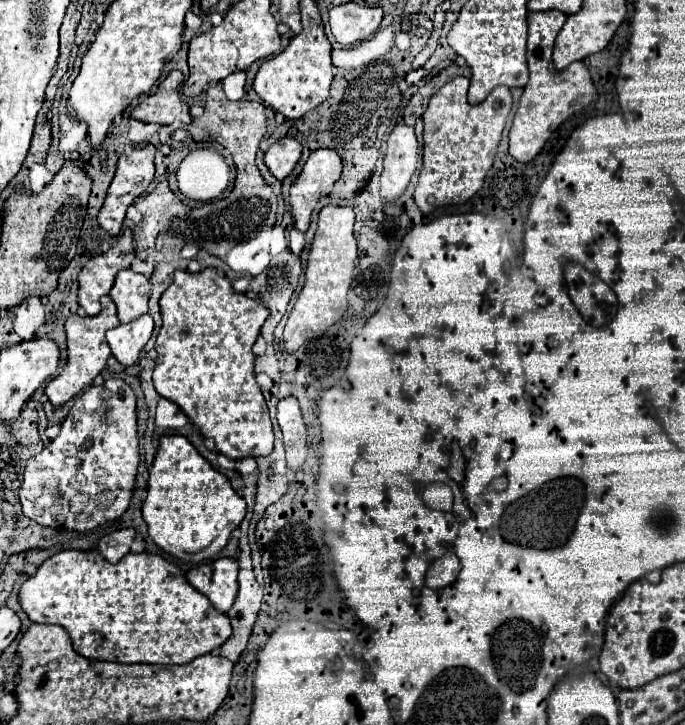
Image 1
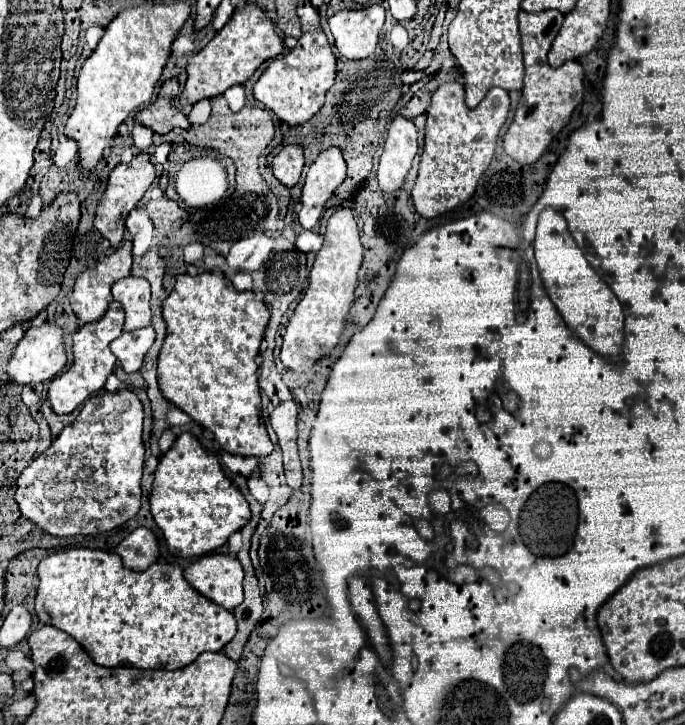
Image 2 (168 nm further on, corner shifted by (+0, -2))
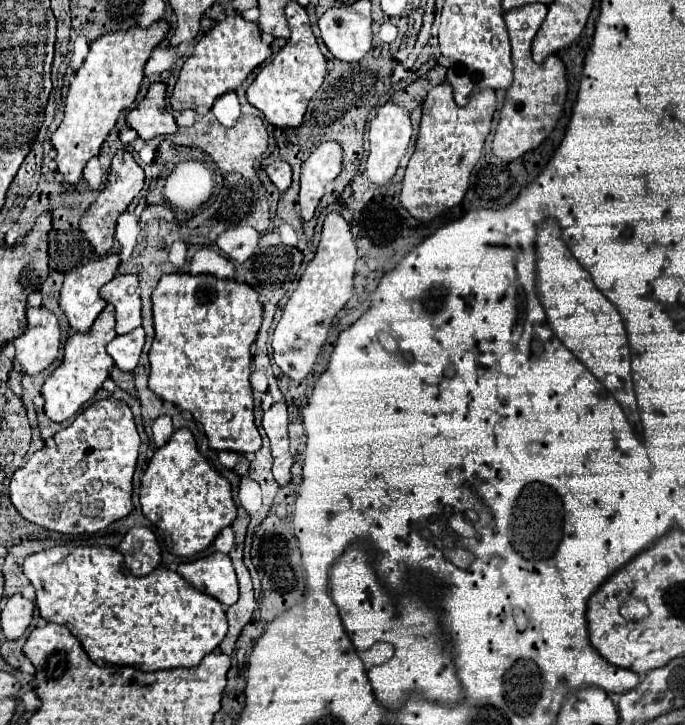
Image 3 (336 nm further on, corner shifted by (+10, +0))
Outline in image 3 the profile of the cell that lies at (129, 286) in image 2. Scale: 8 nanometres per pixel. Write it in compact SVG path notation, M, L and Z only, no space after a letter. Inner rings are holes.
M116 275L110 283L100 289L100 295L106 303L112 303L116 309L116 333L124 335L140 327L140 291L136 275Z

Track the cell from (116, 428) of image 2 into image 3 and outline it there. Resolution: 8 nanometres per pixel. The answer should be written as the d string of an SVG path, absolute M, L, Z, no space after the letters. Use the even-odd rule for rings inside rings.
M102 399L82 409L76 419L60 429L48 445L34 451L24 467L16 469L10 479L10 501L16 511L50 531L58 533L96 533L132 511L132 475L136 469L140 437L130 407L118 399Z

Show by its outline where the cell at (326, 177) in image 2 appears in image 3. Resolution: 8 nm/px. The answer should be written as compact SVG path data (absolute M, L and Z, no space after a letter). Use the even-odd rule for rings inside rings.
M334 141L318 145L312 155L302 163L300 177L300 215L304 221L314 217L316 205L324 195L324 189L330 181L334 181L342 167L342 147Z

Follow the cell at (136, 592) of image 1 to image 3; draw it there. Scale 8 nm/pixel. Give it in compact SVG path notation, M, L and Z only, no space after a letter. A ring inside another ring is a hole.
M56 545L30 555L24 561L24 575L36 589L36 607L40 617L66 625L82 643L88 657L98 665L128 666L144 672L196 667L204 655L220 645L228 629L224 609L214 597L192 589L192 585L188 585L178 573L166 567L136 577L126 569L122 555L112 547Z

